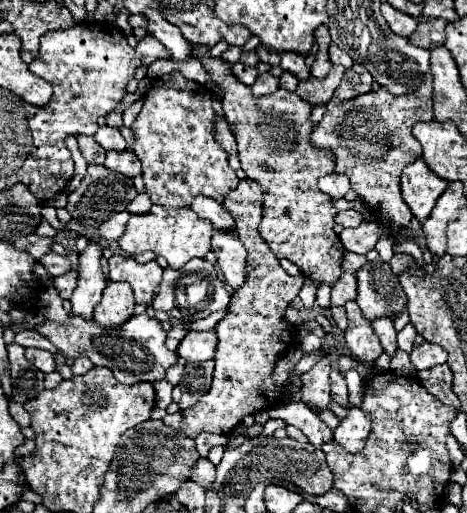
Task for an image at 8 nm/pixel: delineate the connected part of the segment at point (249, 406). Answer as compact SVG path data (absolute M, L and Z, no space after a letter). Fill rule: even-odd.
M245 178L225 196L223 204L233 214L239 238L247 248L247 276L245 284L231 294L229 312L215 328L219 344L214 356L211 390L205 394L205 400L163 418L167 426L189 438L197 438L201 432L227 436L241 424L245 414L257 414L283 404L285 388L273 382L273 370L277 360L297 344L297 330L285 320L285 310L299 294L303 278L289 276L281 268L273 250L257 230L263 214L263 188L255 180Z

